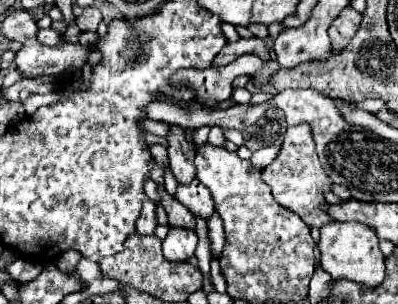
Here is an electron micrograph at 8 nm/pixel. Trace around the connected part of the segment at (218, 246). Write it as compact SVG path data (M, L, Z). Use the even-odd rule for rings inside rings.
M216 212L212 214L212 218L208 218L208 238L210 238L212 250L214 250L216 258L218 258L220 252L222 252L222 248L224 248L226 238L224 238L224 226L222 226L222 222L220 222L220 218L218 218Z

